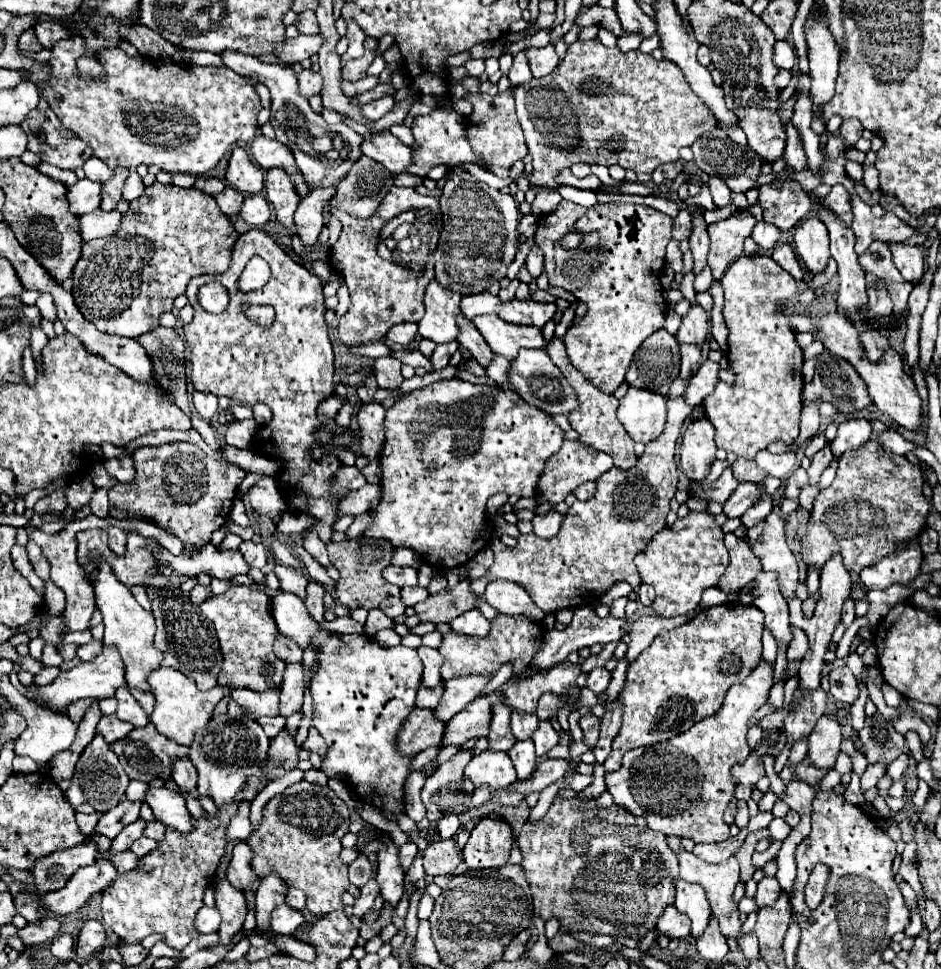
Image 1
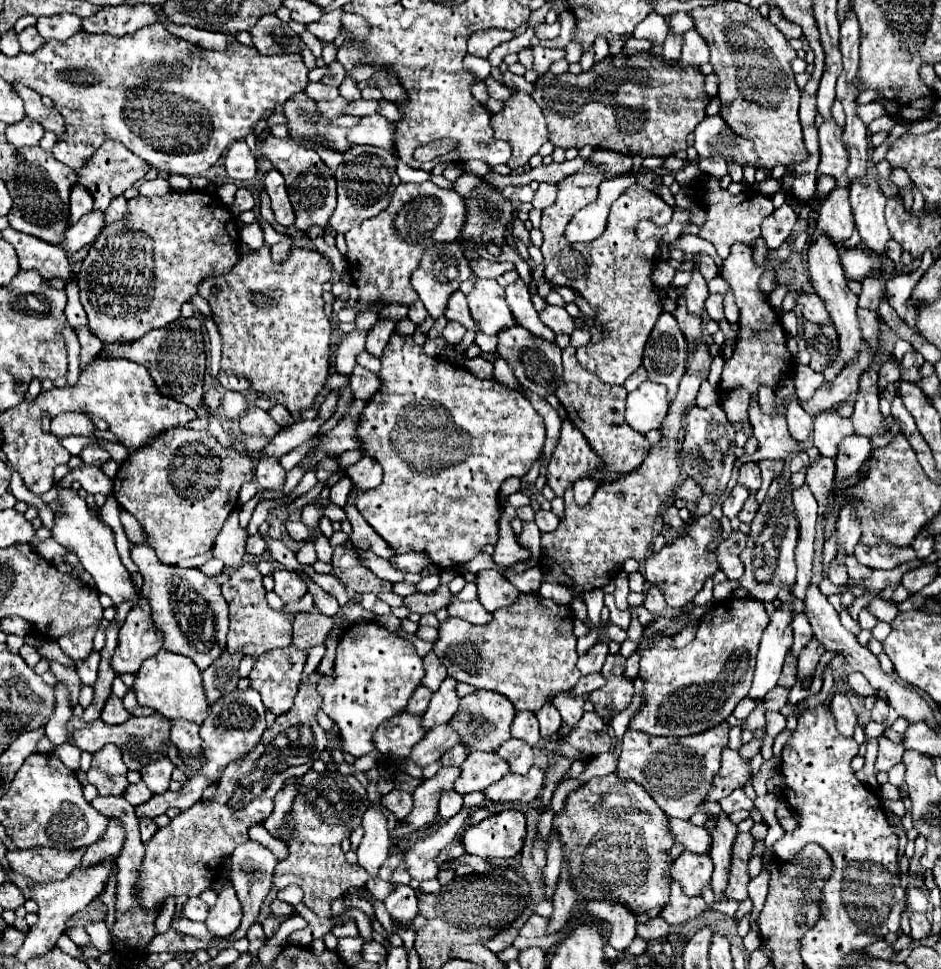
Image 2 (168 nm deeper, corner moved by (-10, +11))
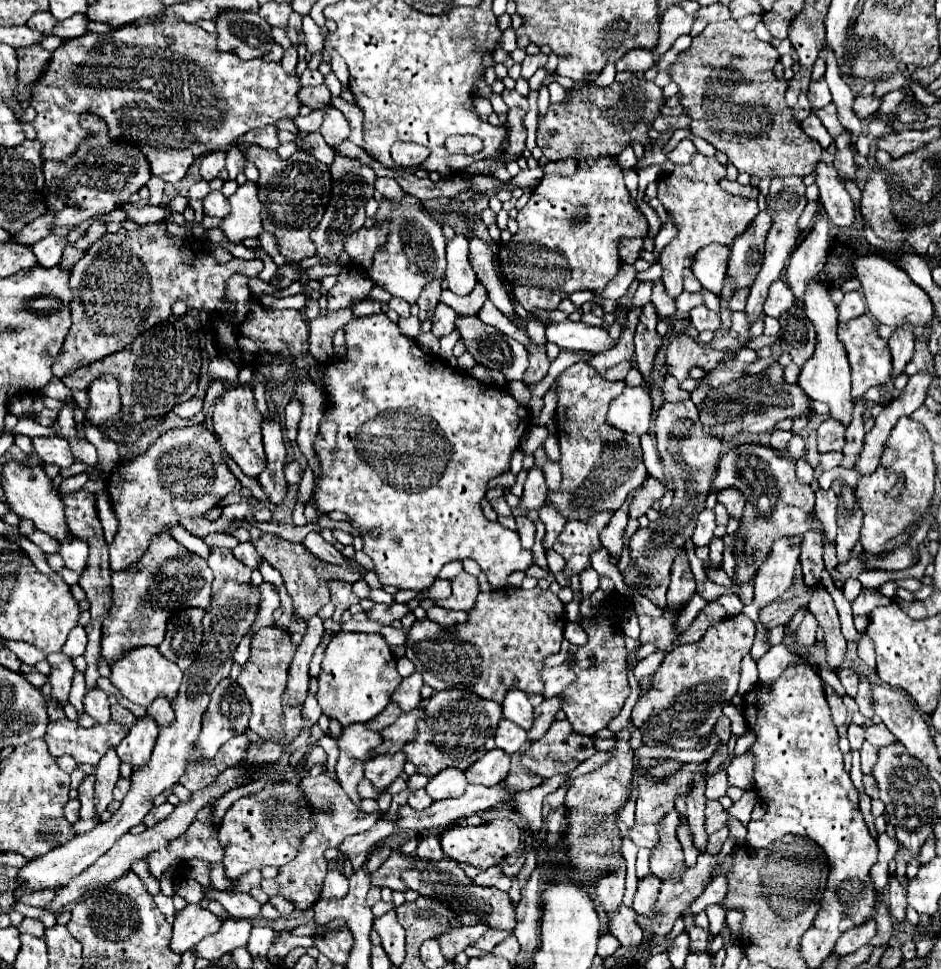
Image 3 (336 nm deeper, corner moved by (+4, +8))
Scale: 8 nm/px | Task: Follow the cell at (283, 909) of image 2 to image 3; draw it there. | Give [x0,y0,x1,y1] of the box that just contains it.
[203,888,261,918]

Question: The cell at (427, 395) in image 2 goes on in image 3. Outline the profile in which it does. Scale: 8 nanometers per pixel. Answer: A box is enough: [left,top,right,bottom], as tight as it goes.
[313,314,533,590]

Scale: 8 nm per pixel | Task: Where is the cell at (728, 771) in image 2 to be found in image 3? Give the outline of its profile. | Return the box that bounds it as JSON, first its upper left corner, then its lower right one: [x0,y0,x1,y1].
[635,762,707,824]

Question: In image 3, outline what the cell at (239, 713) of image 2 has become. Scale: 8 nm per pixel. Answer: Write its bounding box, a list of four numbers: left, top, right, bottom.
[197,678,251,758]

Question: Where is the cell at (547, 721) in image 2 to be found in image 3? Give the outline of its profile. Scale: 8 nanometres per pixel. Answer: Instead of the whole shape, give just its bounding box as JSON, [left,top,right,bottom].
[501,688,533,730]

